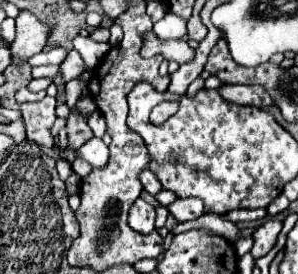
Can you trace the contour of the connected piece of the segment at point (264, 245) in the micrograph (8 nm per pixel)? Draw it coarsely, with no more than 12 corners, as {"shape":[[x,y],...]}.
{"shape":[[267,220],[253,236],[253,258],[265,256],[277,242],[281,222]]}

